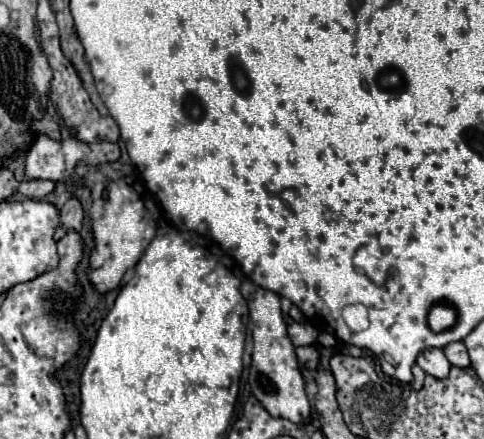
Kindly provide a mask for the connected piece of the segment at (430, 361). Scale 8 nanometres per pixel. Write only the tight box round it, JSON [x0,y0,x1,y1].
[417,349,451,379]

